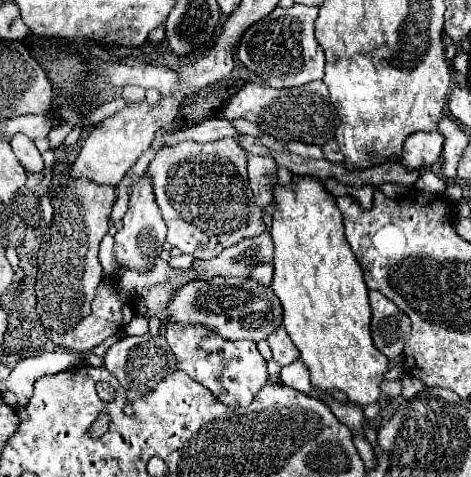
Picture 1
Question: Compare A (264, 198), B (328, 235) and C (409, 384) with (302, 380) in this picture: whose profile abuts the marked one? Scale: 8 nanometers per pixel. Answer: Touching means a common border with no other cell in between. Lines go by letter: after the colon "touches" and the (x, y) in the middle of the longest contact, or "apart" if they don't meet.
A: apart
B: touches (308, 374)
C: apart

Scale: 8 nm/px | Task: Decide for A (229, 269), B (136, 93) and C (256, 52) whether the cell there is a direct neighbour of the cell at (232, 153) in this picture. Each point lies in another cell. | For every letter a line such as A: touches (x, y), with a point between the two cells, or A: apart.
A: touches (230, 246)
B: apart
C: apart

